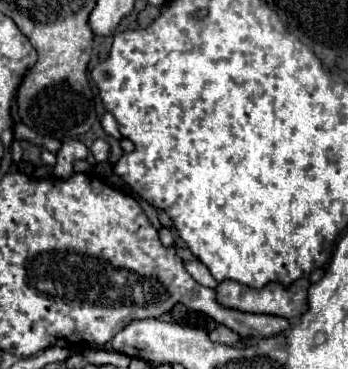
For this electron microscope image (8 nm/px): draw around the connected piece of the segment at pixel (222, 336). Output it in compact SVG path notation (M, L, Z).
M222 324L214 332L210 332L210 338L214 342L222 342L222 344L228 344L228 346L234 346L234 344L240 342L240 336L234 330L230 330L228 326L222 326Z

